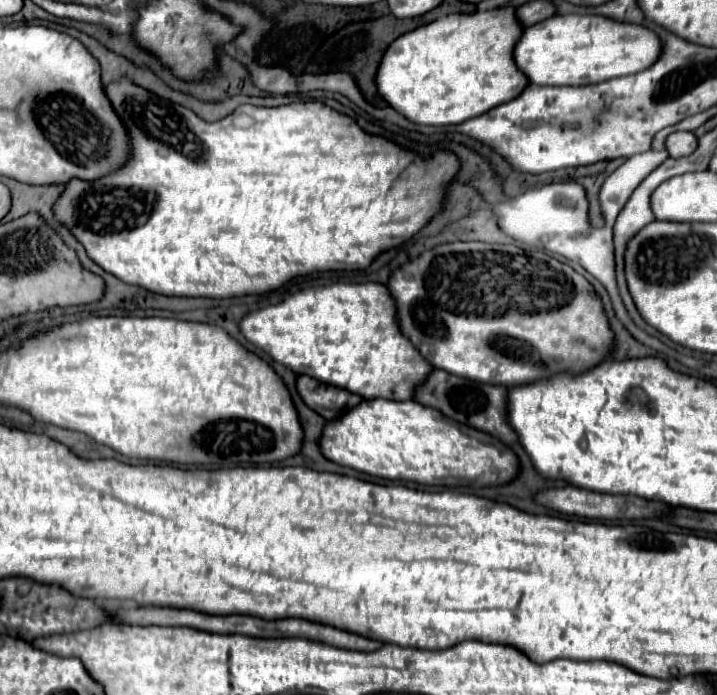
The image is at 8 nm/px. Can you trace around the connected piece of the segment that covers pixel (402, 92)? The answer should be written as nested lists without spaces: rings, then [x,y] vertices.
[[[494,8],[474,14],[450,14],[420,26],[412,32],[398,36],[384,52],[378,72],[374,76],[376,92],[386,100],[390,108],[402,114],[406,120],[424,126],[448,126],[476,118],[490,108],[514,100],[526,88],[526,80],[518,76],[518,68],[510,64],[510,48],[522,32],[520,24],[514,24],[514,8]]]

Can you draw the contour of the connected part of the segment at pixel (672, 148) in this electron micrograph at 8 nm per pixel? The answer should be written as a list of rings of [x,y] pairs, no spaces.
[[[674,132],[666,138],[666,152],[670,158],[682,158],[694,152],[696,136],[694,132]]]

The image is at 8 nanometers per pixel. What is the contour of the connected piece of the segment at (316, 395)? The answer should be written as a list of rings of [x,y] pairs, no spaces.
[[[309,375],[296,378],[296,390],[302,396],[304,404],[326,420],[330,420],[330,416],[338,416],[338,412],[346,412],[346,408],[352,408],[358,404],[358,400],[362,400],[359,395],[356,396],[347,389],[320,384],[319,380],[314,380]]]

